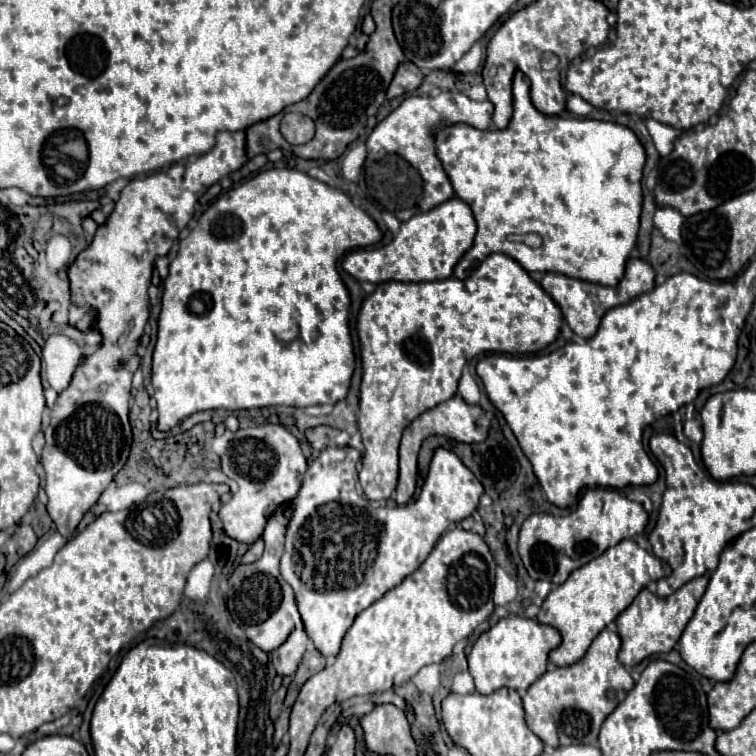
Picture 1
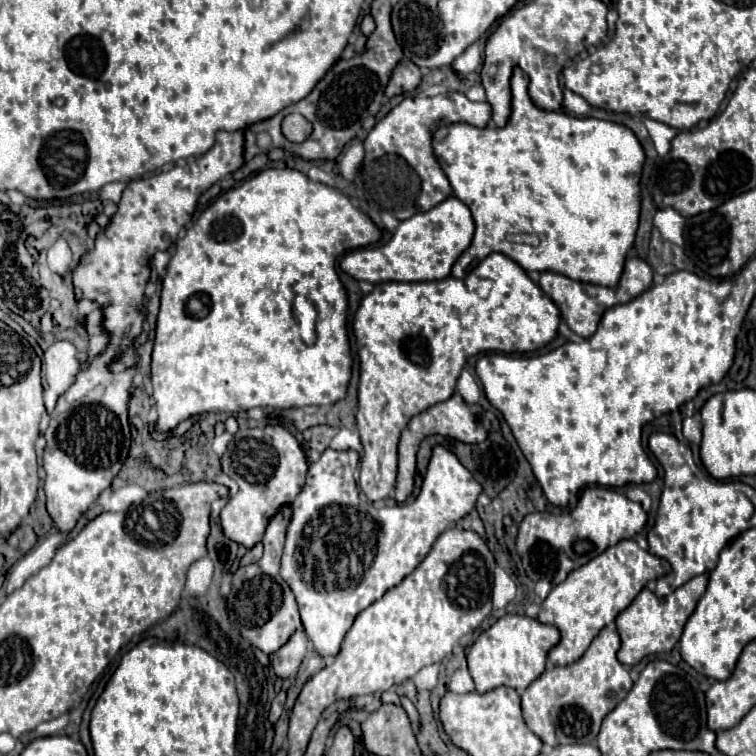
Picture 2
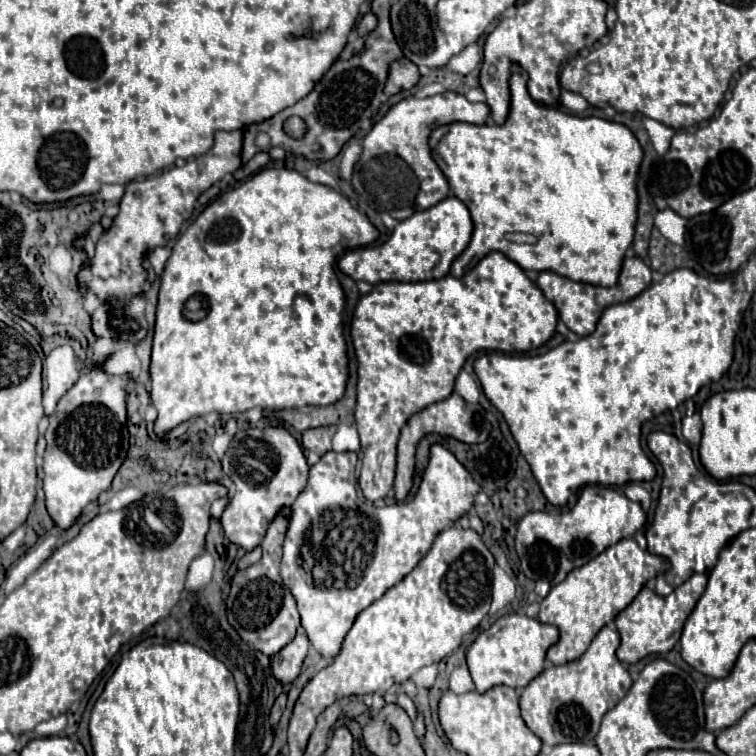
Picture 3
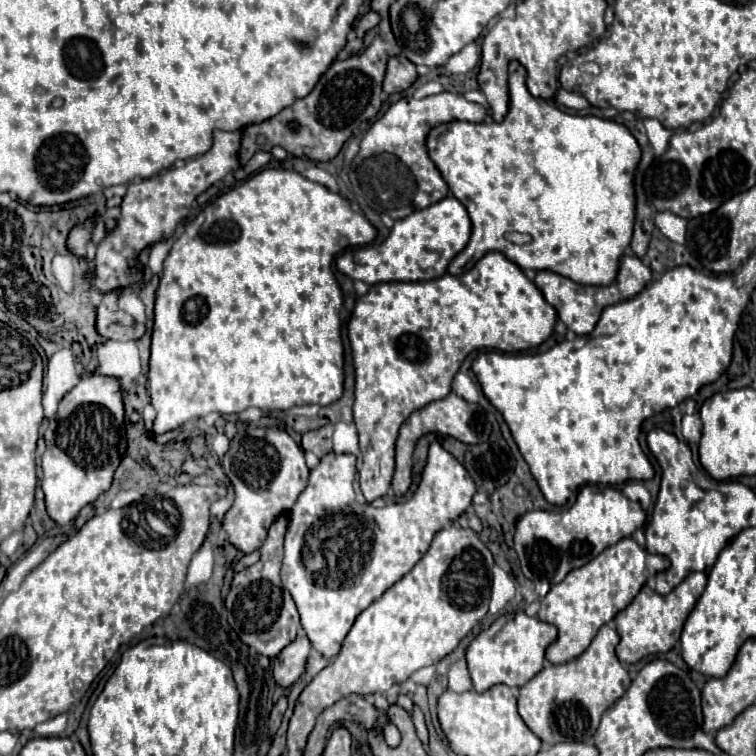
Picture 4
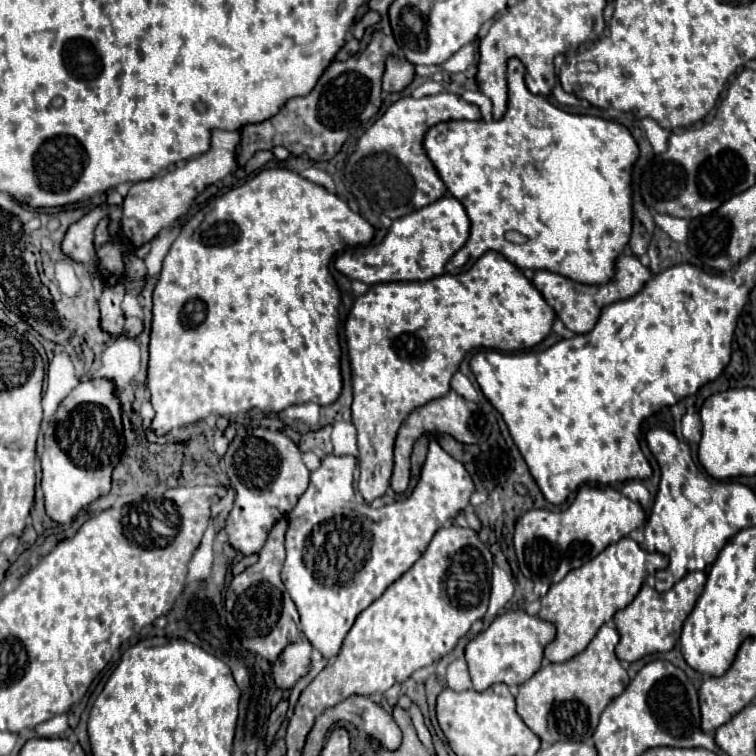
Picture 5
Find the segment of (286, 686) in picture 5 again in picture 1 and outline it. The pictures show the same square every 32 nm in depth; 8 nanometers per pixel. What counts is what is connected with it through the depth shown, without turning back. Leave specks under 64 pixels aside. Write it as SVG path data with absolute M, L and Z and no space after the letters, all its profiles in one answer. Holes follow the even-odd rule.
M298 624L292 636L288 636L288 640L276 652L270 654L270 662L280 676L294 676L306 652L306 644L308 644L308 634L304 632L302 624Z

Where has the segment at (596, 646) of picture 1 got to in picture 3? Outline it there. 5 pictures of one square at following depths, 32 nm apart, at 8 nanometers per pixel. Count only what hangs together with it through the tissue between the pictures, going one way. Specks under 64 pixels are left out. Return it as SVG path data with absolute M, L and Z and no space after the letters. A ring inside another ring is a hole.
M604 626L590 648L578 658L562 666L542 670L520 694L520 714L526 726L548 746L562 742L594 742L600 716L628 692L632 678L616 658L620 636L616 630Z

